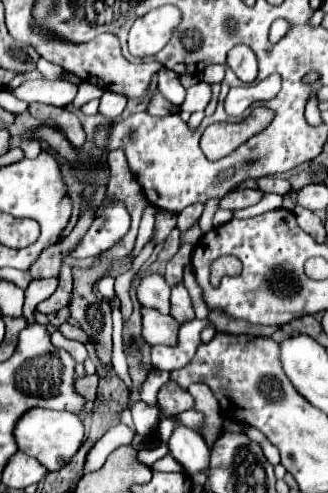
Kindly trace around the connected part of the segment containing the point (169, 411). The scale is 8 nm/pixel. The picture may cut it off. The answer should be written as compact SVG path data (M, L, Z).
M172 380L168 382L168 386L162 386L158 392L158 404L162 408L162 412L166 416L176 416L180 412L186 412L192 408L194 400L188 392L182 392L182 388L178 388L178 384L174 384Z

